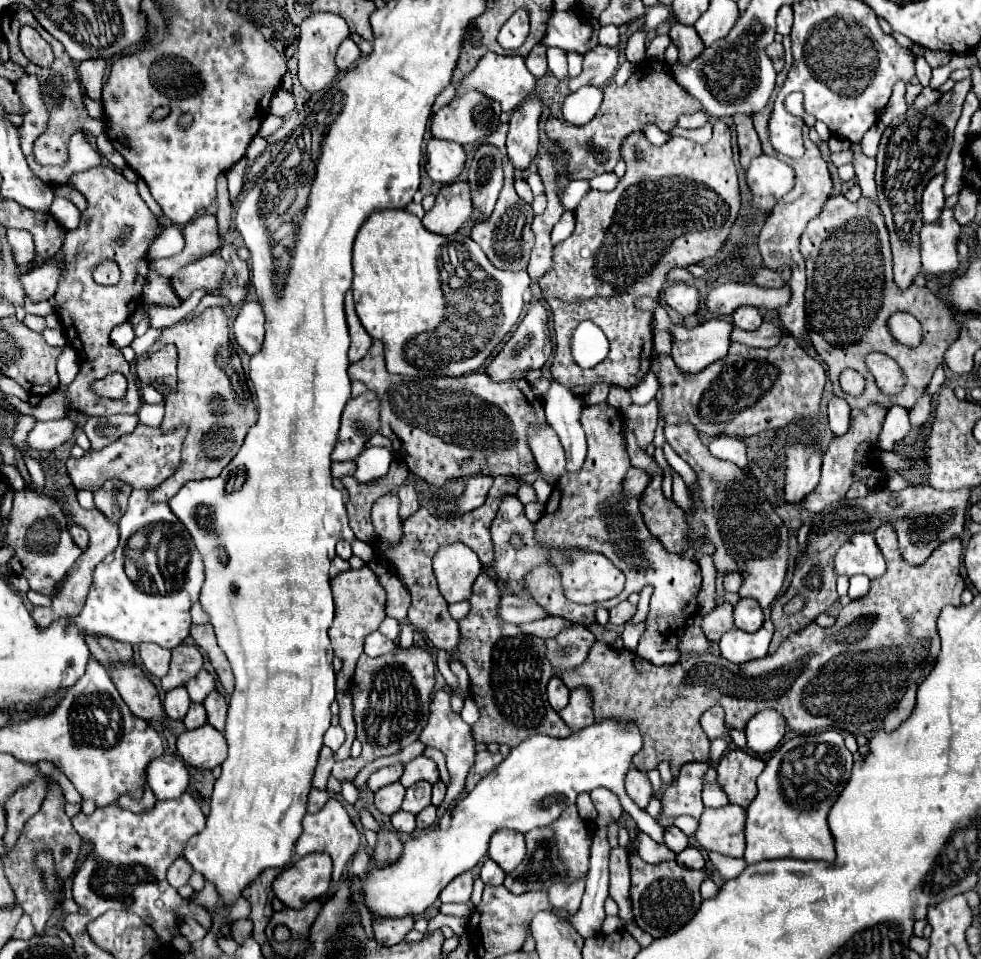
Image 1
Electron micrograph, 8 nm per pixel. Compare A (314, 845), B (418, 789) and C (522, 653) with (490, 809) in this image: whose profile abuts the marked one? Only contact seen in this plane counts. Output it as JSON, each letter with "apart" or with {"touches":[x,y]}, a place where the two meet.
{"A":{"touches":[350,861]},"B":"apart","C":{"touches":[540,734]}}

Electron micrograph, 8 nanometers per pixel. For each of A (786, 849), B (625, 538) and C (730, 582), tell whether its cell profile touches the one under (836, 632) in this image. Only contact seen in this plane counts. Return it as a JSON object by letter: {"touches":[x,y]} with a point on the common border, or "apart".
{"A":{"touches":[823,730]},"B":{"touches":[654,663]},"C":"apart"}

